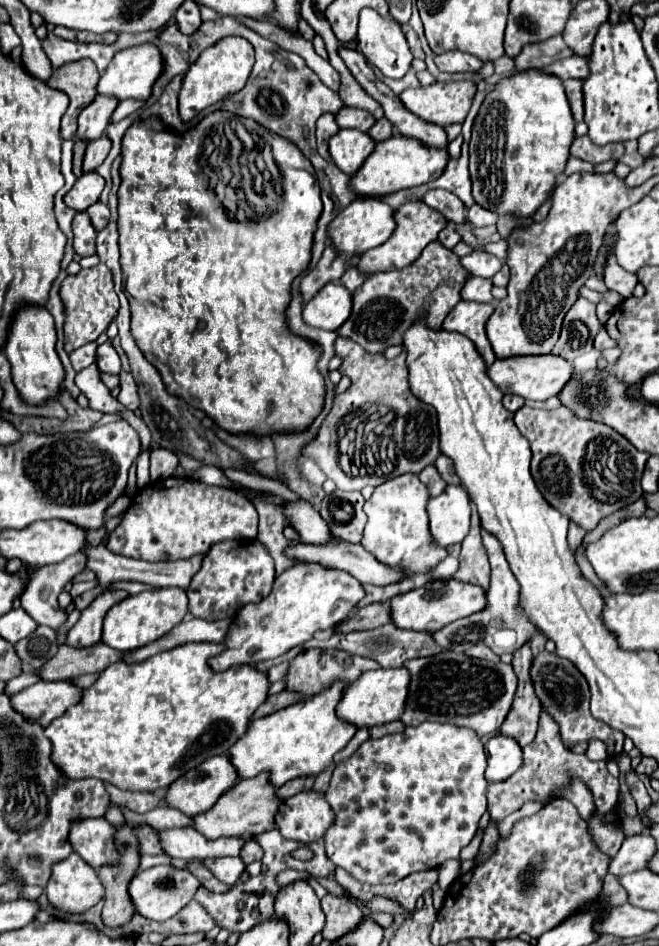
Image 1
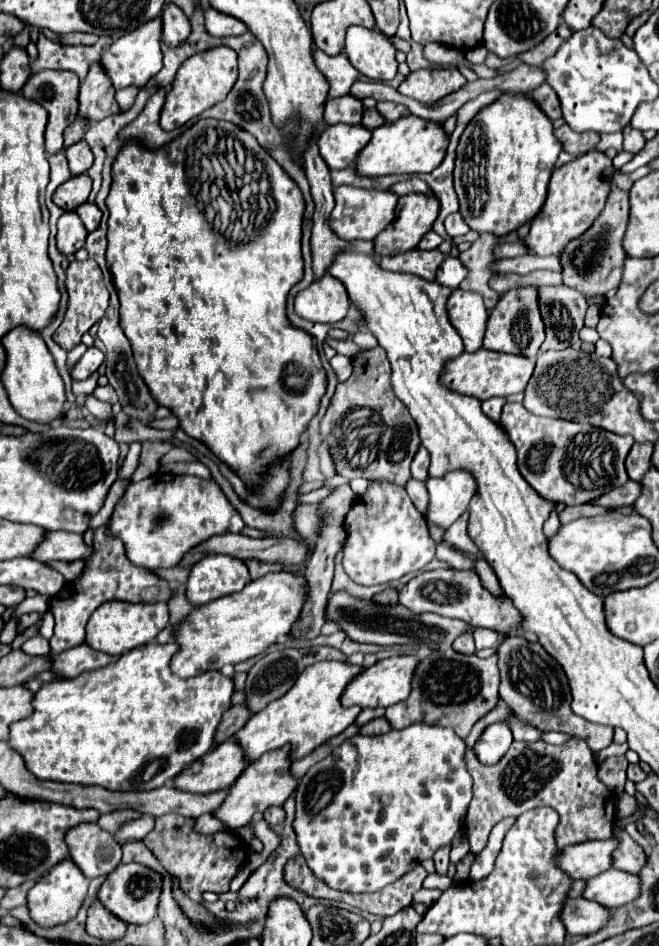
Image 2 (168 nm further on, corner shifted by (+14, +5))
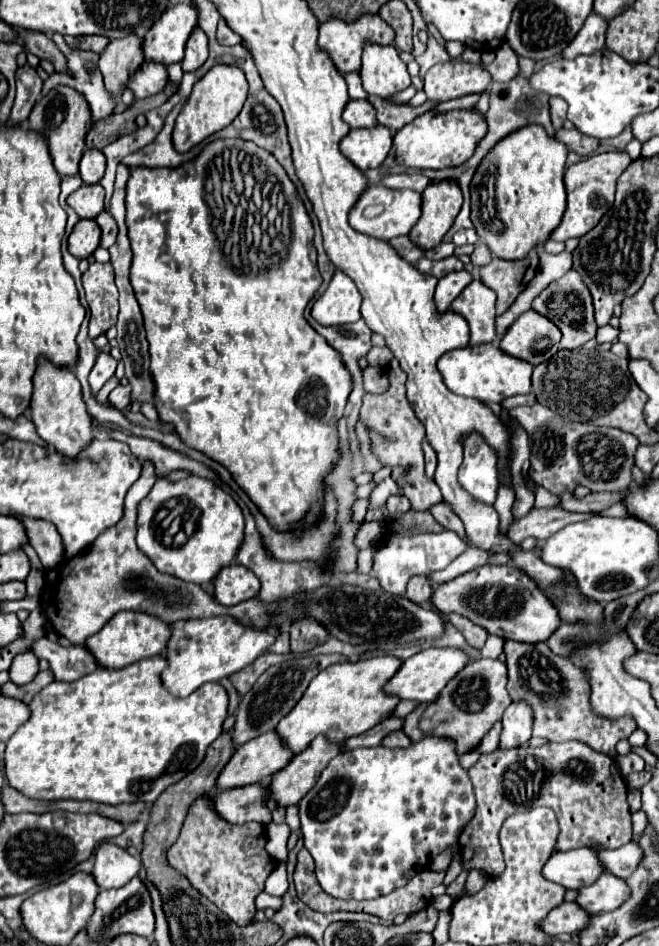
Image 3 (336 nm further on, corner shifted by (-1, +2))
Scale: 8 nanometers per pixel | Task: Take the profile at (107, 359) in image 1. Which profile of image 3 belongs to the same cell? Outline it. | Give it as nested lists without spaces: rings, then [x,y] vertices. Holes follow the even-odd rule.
[[[100,352],[100,354],[98,354],[96,364],[94,364],[94,368],[92,368],[90,376],[88,376],[92,394],[98,394],[98,390],[104,386],[104,382],[114,376],[116,364],[118,364],[118,362],[116,362],[108,352]]]

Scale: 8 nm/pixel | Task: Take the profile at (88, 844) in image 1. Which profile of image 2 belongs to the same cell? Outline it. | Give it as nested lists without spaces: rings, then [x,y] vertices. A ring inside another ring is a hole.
[[[77,825],[65,839],[71,859],[87,879],[109,875],[121,863],[119,843],[99,825]]]

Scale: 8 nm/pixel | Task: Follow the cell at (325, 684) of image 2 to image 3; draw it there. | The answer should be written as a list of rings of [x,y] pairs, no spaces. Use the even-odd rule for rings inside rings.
[[[378,656],[328,666],[312,680],[296,708],[292,708],[292,712],[278,722],[276,734],[284,740],[286,748],[290,748],[292,754],[300,754],[318,734],[324,734],[330,742],[340,744],[350,736],[358,736],[370,730],[378,722],[386,720],[392,714],[394,706],[400,702],[396,696],[386,696],[382,692],[384,682],[394,676],[400,664],[402,660],[398,658]]]

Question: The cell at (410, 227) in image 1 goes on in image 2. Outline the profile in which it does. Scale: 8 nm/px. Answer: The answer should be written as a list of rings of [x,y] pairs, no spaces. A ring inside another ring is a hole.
[[[409,193],[399,197],[403,205],[385,233],[375,237],[375,255],[399,255],[417,247],[421,237],[433,227],[439,215],[439,201],[435,195]]]

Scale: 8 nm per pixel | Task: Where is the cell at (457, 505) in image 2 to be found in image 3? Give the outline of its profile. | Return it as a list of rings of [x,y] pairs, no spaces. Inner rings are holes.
[[[470,434],[464,440],[464,462],[458,470],[460,486],[482,504],[492,506],[498,490],[496,452],[478,436]]]

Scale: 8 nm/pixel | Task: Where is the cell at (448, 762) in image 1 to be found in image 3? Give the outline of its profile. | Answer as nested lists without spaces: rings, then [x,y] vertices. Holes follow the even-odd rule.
[[[426,736],[424,740],[412,742],[408,748],[356,748],[338,754],[320,774],[316,786],[300,800],[300,822],[302,822],[302,834],[304,834],[304,848],[312,854],[316,862],[316,878],[320,886],[334,898],[354,898],[354,900],[366,900],[366,898],[378,898],[386,896],[388,892],[408,884],[416,872],[430,868],[430,860],[450,848],[452,844],[458,842],[460,832],[466,828],[468,820],[472,820],[474,810],[476,810],[476,796],[472,782],[468,780],[468,770],[460,768],[460,754],[456,752],[456,744],[446,738],[436,738],[436,736]]]

